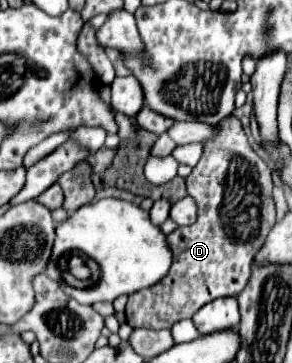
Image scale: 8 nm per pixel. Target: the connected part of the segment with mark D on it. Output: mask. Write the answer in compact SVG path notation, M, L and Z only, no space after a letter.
M225 117L219 123L219 133L215 139L205 143L201 161L193 167L191 175L185 179L189 197L195 199L199 207L199 217L189 227L179 227L175 233L167 235L169 245L173 247L173 267L161 283L149 287L149 291L137 291L129 295L127 301L127 323L131 327L145 329L171 329L173 323L181 319L191 319L197 309L217 297L235 297L243 291L251 275L251 261L263 247L267 233L275 223L275 203L271 197L273 189L273 171L271 167L251 149L239 119Z

